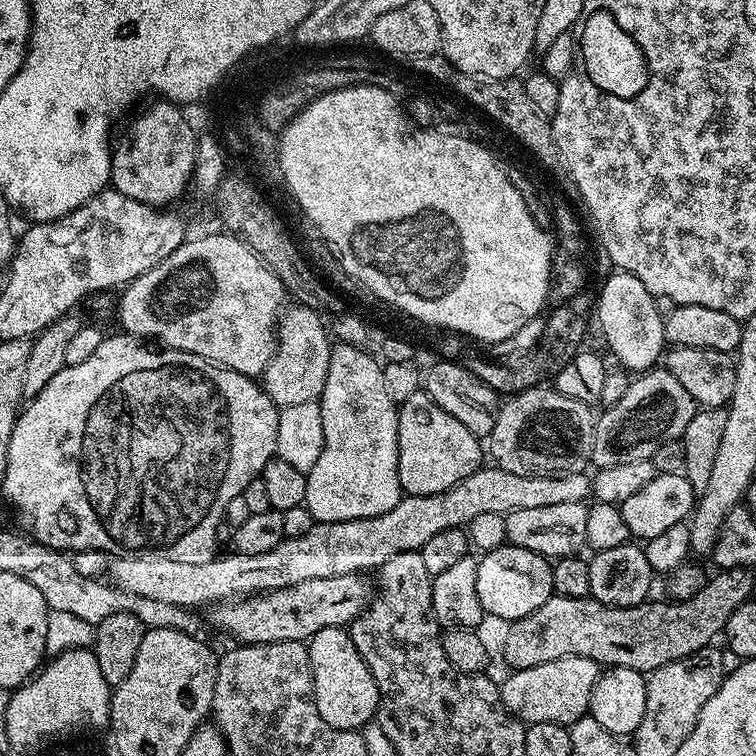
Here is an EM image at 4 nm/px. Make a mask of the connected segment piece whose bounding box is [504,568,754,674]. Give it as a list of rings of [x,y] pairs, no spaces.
[[[725,568],[715,573],[717,576],[709,575],[704,581],[704,585],[694,593],[690,598],[679,602],[667,602],[668,604],[652,604],[645,602],[642,604],[630,606],[629,608],[615,608],[612,605],[604,605],[602,602],[595,600],[592,596],[587,595],[582,598],[566,598],[565,596],[553,596],[546,602],[542,602],[542,606],[538,606],[538,610],[534,610],[530,614],[526,614],[526,618],[518,618],[511,621],[507,625],[508,633],[504,636],[504,660],[509,665],[509,669],[529,668],[530,666],[542,666],[542,662],[554,662],[554,658],[570,658],[571,656],[581,656],[582,658],[590,658],[594,663],[601,666],[611,666],[614,668],[629,668],[630,670],[638,670],[642,673],[653,672],[658,670],[658,666],[666,666],[666,662],[674,662],[678,658],[686,658],[690,654],[694,654],[698,650],[709,647],[713,643],[712,640],[721,635],[726,626],[726,622],[730,622],[730,614],[734,614],[734,610],[738,610],[738,606],[745,604],[747,600],[753,599],[752,592],[752,575],[753,573],[747,568]]]

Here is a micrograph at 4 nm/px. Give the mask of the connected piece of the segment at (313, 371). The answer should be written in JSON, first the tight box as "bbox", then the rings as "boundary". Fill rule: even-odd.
{"bbox":[262,303,334,408],"boundary":[[[293,303],[279,313],[276,352],[262,377],[263,390],[276,403],[277,408],[319,401],[326,386],[326,370],[330,370],[330,354],[334,347],[329,329],[328,332],[324,329],[324,320],[325,317],[321,313],[304,304]]]}

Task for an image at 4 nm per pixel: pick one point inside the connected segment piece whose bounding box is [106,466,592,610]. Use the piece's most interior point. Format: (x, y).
(328, 550)

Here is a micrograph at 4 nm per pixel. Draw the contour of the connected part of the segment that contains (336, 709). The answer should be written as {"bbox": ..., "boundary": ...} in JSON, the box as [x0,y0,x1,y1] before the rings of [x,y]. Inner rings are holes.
{"bbox":[307,627,380,732],"boundary":[[[347,627],[318,630],[318,634],[314,634],[307,641],[307,646],[312,667],[314,698],[318,714],[322,714],[322,722],[338,730],[351,732],[373,723],[380,701],[380,691],[362,654],[358,654],[358,646],[354,646],[351,631]]]}

